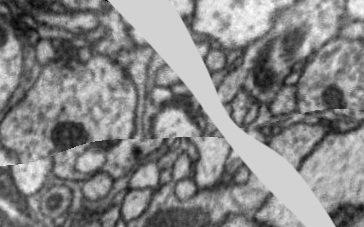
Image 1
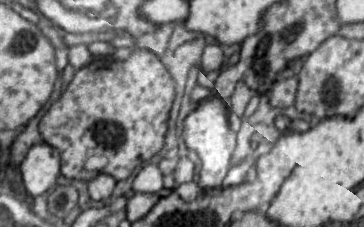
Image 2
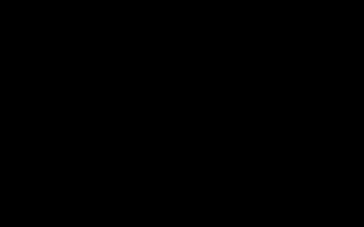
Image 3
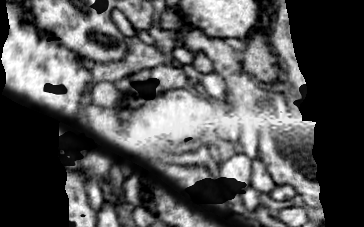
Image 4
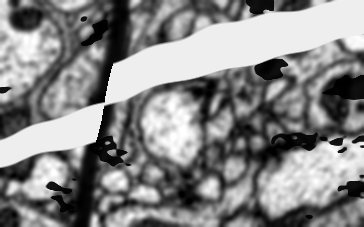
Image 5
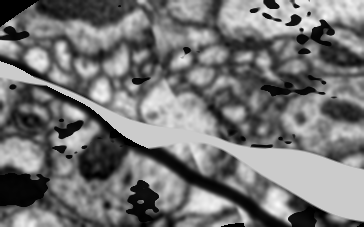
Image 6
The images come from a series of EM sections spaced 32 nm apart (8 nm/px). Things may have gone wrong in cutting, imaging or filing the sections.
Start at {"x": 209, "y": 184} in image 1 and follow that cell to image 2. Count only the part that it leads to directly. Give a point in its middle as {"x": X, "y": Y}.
{"x": 207, "y": 132}

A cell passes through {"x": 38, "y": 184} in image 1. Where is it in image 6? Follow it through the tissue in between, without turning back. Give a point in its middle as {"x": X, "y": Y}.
{"x": 22, "y": 154}

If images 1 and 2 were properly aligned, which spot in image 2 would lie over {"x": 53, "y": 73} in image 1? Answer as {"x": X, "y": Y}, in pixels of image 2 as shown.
{"x": 88, "y": 77}

